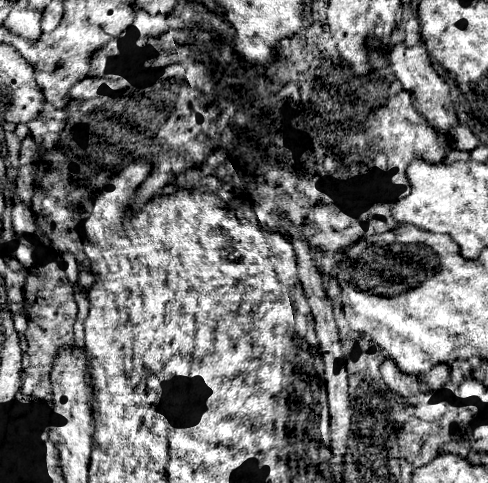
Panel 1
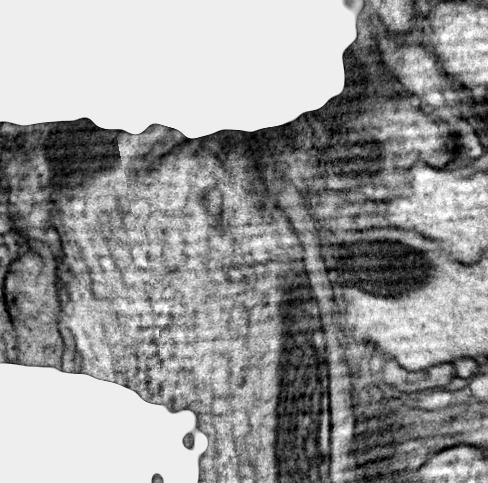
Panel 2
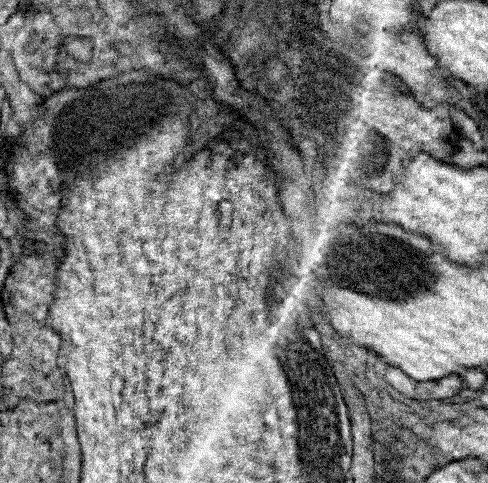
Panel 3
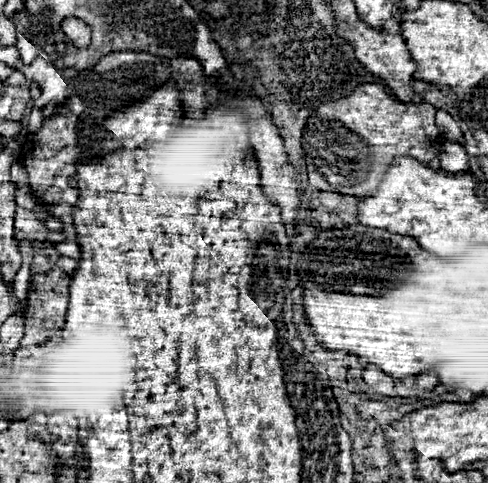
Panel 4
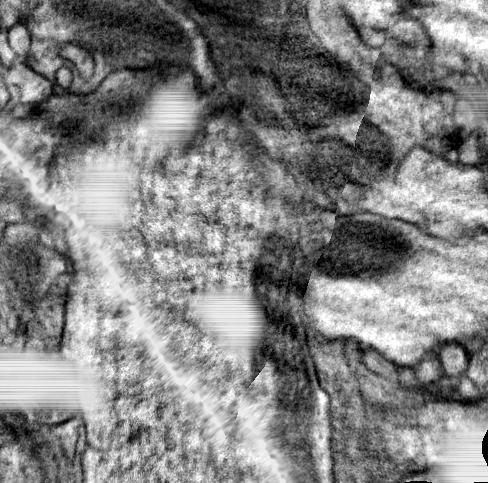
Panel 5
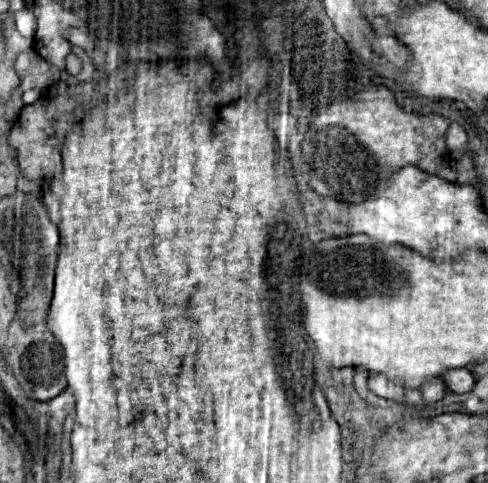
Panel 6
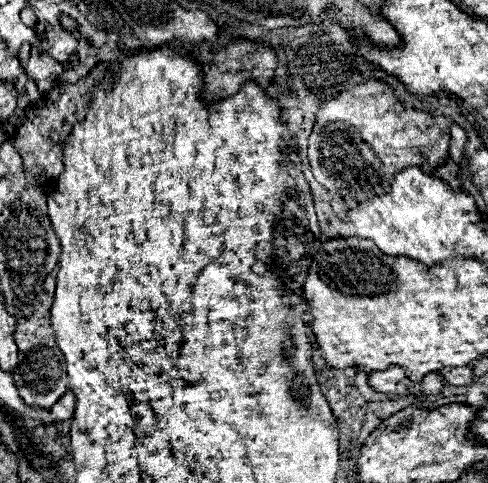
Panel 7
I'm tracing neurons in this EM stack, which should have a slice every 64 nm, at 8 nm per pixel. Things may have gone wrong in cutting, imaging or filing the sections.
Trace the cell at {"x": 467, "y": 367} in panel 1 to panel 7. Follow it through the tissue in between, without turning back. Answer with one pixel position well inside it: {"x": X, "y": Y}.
{"x": 459, "y": 376}

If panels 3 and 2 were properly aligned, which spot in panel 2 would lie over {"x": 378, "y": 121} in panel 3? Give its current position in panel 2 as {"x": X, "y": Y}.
{"x": 376, "y": 128}

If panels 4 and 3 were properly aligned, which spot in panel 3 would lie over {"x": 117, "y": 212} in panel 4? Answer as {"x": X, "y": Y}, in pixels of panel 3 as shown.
{"x": 103, "y": 210}

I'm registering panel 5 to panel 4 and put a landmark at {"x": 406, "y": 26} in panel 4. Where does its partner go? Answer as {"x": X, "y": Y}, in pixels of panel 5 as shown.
{"x": 428, "y": 11}

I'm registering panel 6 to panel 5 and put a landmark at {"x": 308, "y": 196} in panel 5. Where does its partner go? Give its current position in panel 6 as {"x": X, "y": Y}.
{"x": 312, "y": 186}

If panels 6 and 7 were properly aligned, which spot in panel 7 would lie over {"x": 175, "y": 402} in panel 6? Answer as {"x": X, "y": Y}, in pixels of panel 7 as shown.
{"x": 171, "y": 401}

